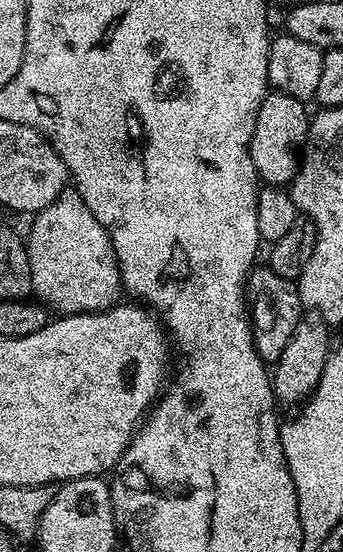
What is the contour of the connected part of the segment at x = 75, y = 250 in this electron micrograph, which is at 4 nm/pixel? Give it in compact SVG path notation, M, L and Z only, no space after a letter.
M74 187L61 188L60 194L31 218L28 227L28 258L30 259L30 275L32 276L33 294L49 310L60 315L69 313L102 313L111 309L122 297L120 284L120 268L114 255L112 240L107 231L90 215L90 211L82 203L82 195Z

